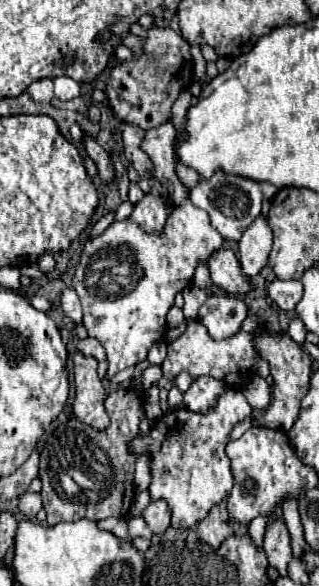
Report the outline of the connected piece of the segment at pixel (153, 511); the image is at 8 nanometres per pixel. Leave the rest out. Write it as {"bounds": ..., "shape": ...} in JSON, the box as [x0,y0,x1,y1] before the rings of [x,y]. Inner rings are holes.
{"bounds":[142,498,172,534],"shape":[[[162,498],[150,502],[150,504],[146,506],[146,510],[142,512],[142,516],[144,516],[146,524],[150,526],[150,530],[152,530],[154,534],[164,534],[166,528],[170,526],[170,518],[172,518],[168,502],[162,500]]]}

